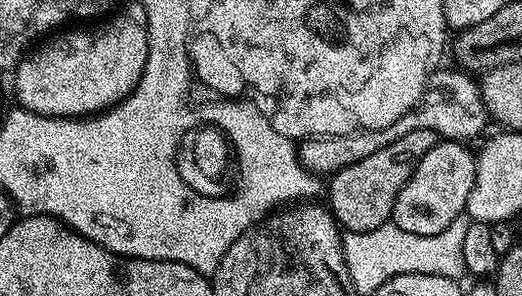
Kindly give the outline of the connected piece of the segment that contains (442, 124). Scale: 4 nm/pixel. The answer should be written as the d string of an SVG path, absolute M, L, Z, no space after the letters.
M436 70L428 77L427 85L421 98L408 113L402 115L402 118L391 123L390 126L383 127L380 130L366 130L338 134L337 136L310 136L298 144L298 163L302 169L311 173L317 178L331 178L336 173L346 170L346 166L354 166L354 162L362 162L362 158L370 158L370 154L378 154L378 150L383 150L385 146L390 146L390 142L398 142L410 134L410 130L434 130L437 137L446 140L455 140L457 142L469 142L484 128L484 123L489 123L490 112L486 107L486 102L480 98L480 92L474 81L471 80L469 73L464 70L455 70L456 72L444 72L445 70Z

